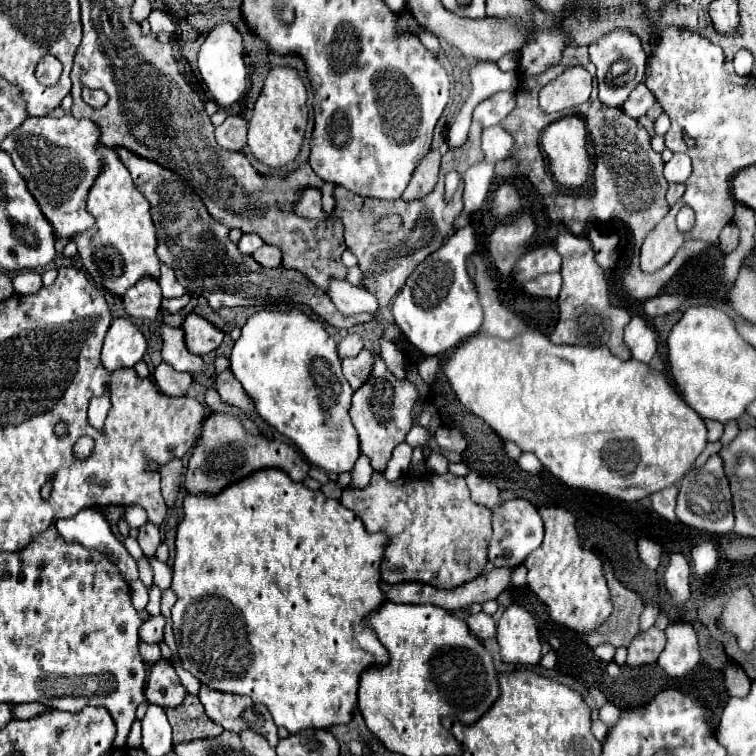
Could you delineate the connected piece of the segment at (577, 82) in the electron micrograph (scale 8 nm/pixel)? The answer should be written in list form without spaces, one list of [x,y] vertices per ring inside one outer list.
[[[568,68],[550,84],[546,84],[540,94],[540,108],[546,114],[576,108],[588,100],[592,92],[592,76],[584,68]]]

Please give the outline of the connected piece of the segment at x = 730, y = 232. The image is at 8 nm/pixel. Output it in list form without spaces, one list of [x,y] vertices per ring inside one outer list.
[[[726,224],[722,228],[722,232],[720,232],[720,250],[724,254],[730,254],[738,246],[738,234],[740,234],[738,226],[734,226],[734,224]]]

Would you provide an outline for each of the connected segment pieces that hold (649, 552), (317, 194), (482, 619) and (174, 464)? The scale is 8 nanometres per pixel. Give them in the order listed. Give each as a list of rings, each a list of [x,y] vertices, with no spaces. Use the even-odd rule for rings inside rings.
[[[640,538],[638,540],[638,558],[642,564],[646,564],[650,570],[656,570],[658,564],[660,564],[660,554],[662,554],[662,548],[650,540],[650,538]]]
[[[302,188],[300,190],[300,196],[294,204],[294,214],[298,216],[316,219],[324,218],[326,214],[322,209],[322,195],[320,190],[316,188]]]
[[[478,612],[474,616],[468,618],[468,628],[474,632],[474,636],[478,640],[490,640],[490,638],[496,638],[496,624],[494,624],[494,618],[486,612]]]
[[[170,460],[164,468],[160,468],[162,474],[162,496],[168,506],[174,504],[180,488],[180,476],[182,476],[182,462],[180,460]]]

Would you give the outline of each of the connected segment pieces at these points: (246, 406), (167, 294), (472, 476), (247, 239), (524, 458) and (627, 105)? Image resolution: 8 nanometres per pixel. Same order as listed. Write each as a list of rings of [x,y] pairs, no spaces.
[[[230,370],[222,372],[218,378],[216,378],[216,390],[220,394],[220,398],[236,408],[240,408],[242,412],[248,412],[248,414],[256,414],[256,406],[254,406],[254,400],[248,398],[248,394],[244,392],[242,384],[234,378],[234,374]]]
[[[166,264],[160,266],[162,274],[158,278],[158,284],[160,284],[160,290],[162,290],[162,296],[164,298],[180,298],[186,294],[186,288],[176,280],[172,268],[168,268]]]
[[[470,472],[466,480],[468,480],[472,500],[476,504],[484,504],[488,510],[494,510],[494,508],[498,508],[500,502],[504,502],[502,490],[498,486],[494,486],[494,484],[486,482],[484,478],[480,478],[476,472]]]
[[[242,234],[240,242],[238,242],[238,248],[240,248],[240,252],[242,252],[244,256],[250,256],[250,254],[254,254],[262,244],[264,244],[264,242],[262,242],[260,236],[256,236],[256,234]]]
[[[522,452],[522,456],[518,458],[518,466],[520,466],[522,470],[526,470],[526,472],[532,472],[532,474],[536,474],[536,472],[542,470],[540,460],[538,460],[532,452]]]
[[[640,82],[634,90],[632,90],[632,94],[628,96],[628,100],[624,102],[624,112],[628,114],[628,116],[632,116],[632,118],[640,118],[640,116],[644,116],[648,110],[650,110],[650,106],[654,104],[654,96],[652,96],[652,92],[648,92],[648,86],[644,84],[644,82]]]

